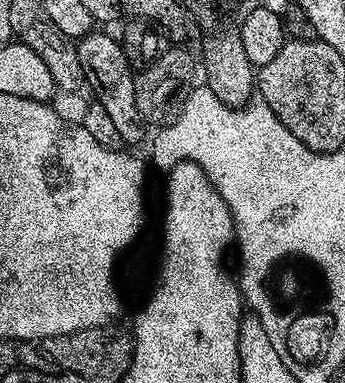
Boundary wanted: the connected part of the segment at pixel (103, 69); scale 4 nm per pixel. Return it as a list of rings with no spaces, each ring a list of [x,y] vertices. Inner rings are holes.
[[[94,29],[76,40],[79,53],[79,65],[83,65],[85,83],[93,90],[92,98],[107,109],[115,127],[119,129],[122,144],[137,143],[147,130],[139,113],[139,105],[135,105],[135,68],[130,63],[125,50],[121,48],[120,38],[104,35],[104,30]]]

